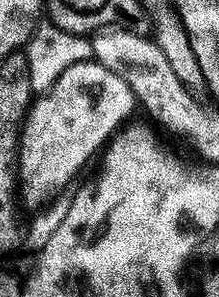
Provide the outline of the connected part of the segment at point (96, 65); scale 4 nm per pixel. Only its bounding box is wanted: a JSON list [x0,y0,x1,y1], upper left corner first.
[17,60,137,208]

